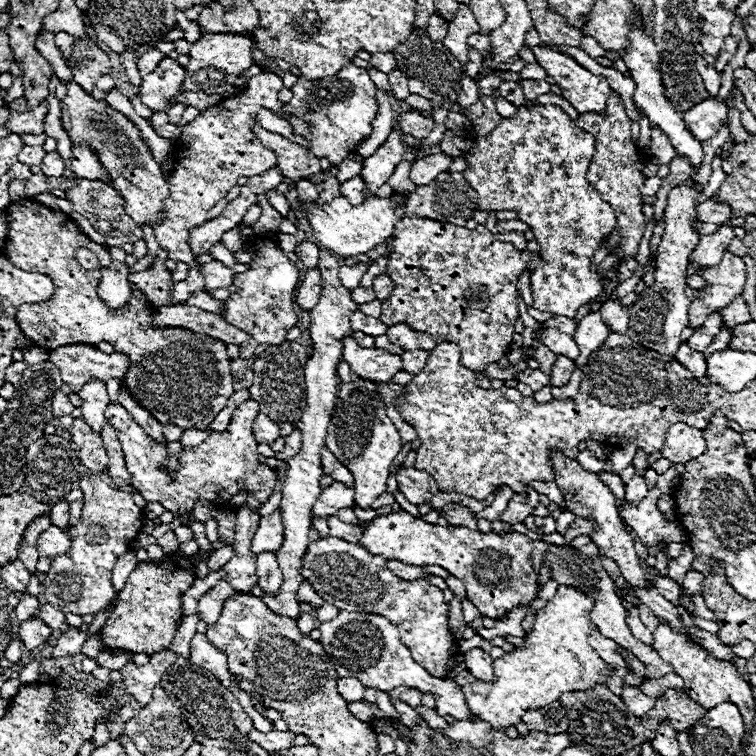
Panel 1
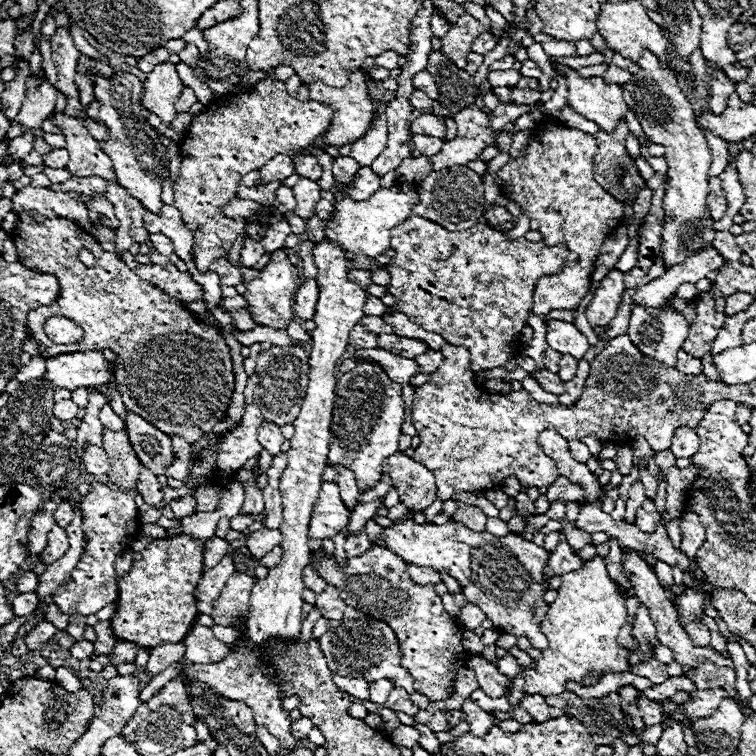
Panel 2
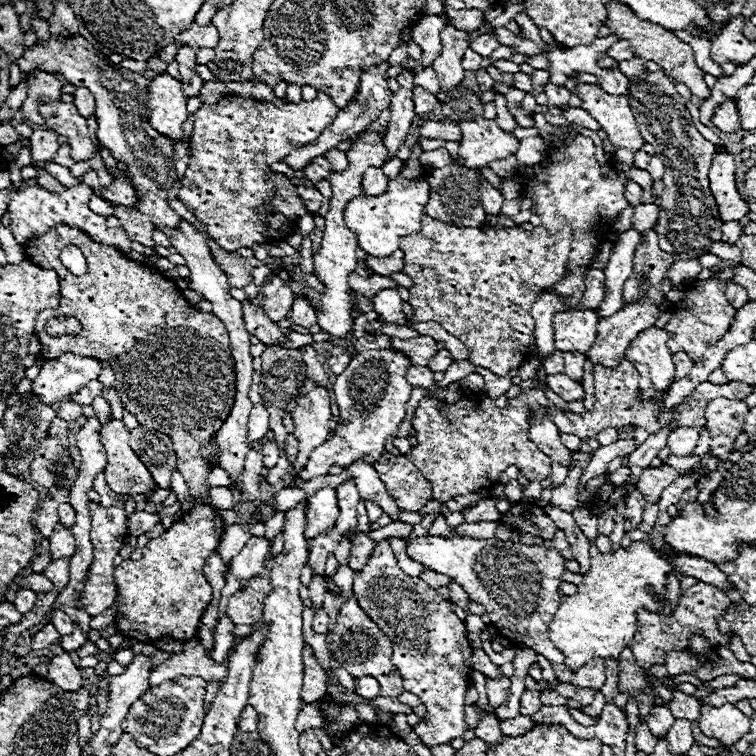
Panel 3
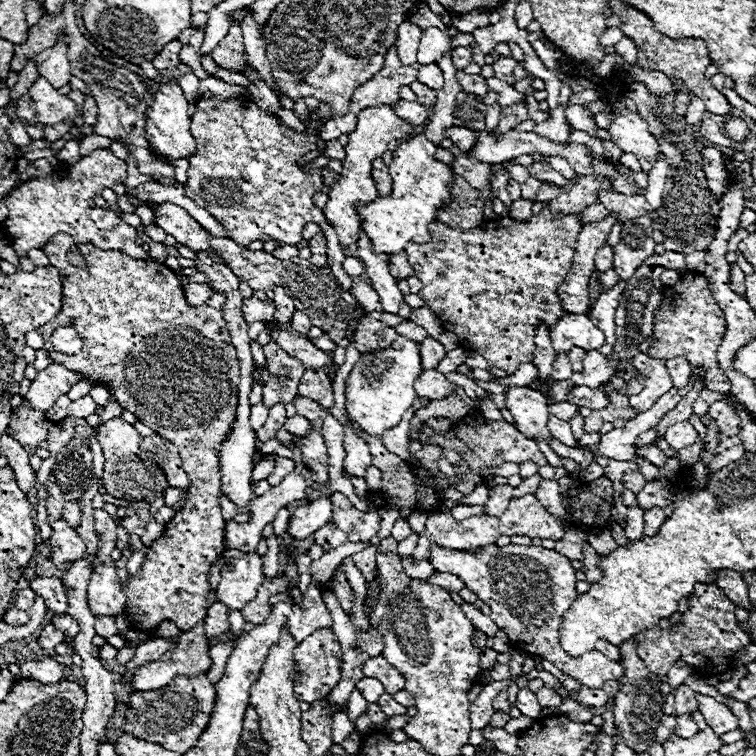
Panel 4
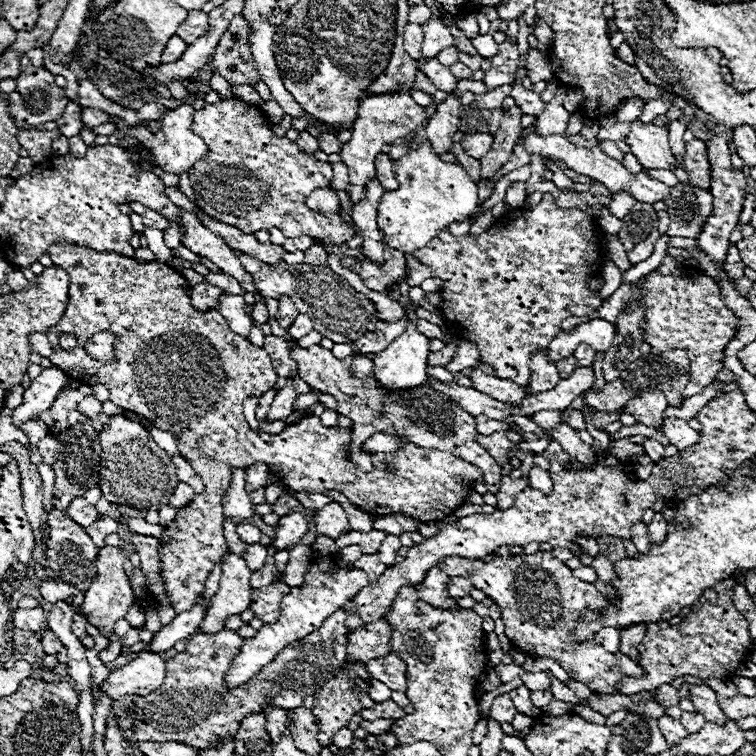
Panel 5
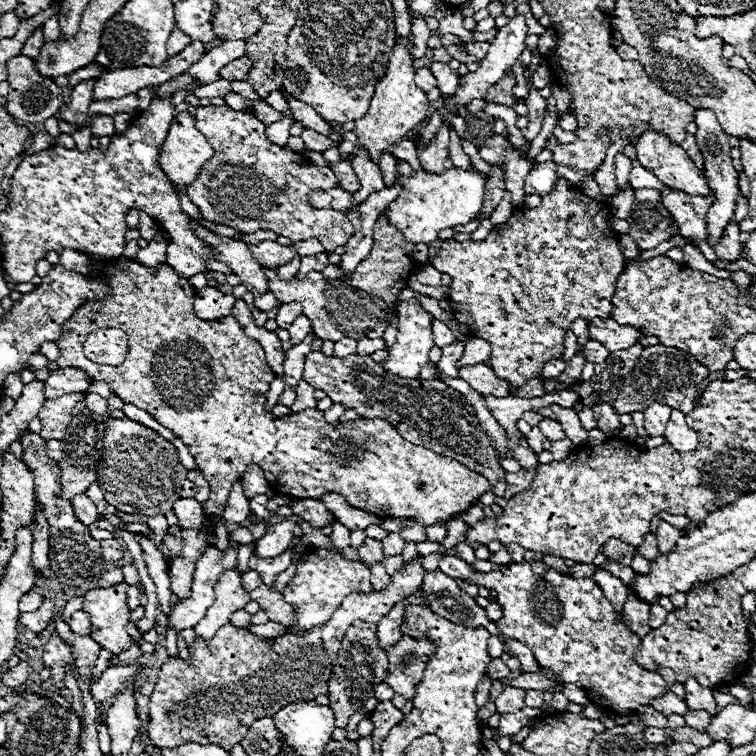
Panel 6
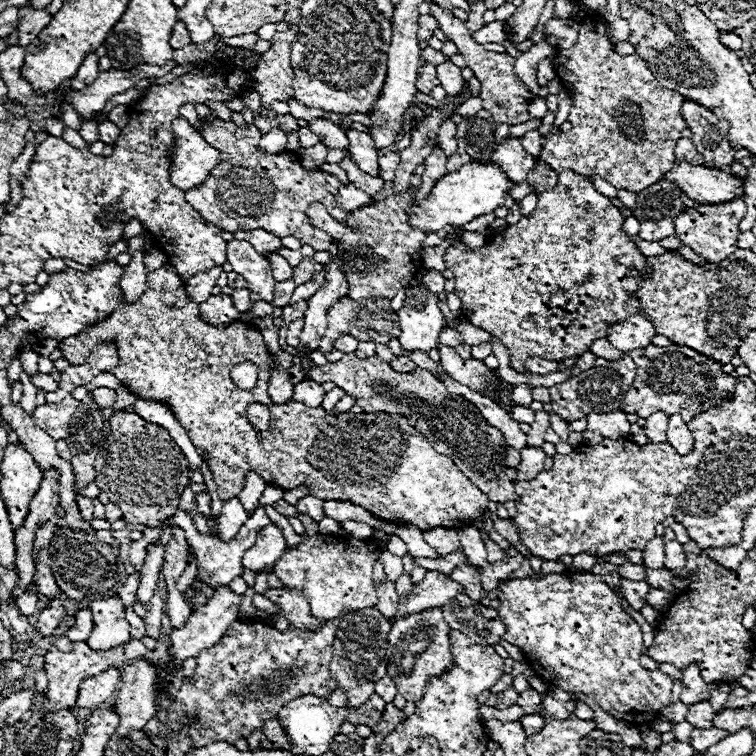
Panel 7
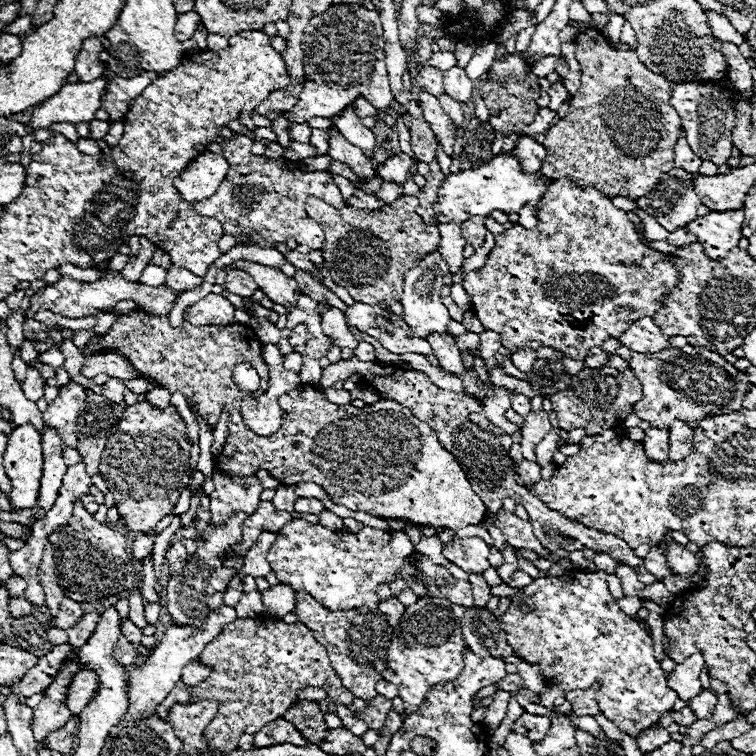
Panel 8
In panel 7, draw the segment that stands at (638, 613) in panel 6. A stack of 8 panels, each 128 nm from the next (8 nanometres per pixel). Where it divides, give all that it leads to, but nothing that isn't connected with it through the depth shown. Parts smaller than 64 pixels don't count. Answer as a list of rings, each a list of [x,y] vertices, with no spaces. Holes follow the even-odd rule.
[[[620,578],[620,590],[622,590],[622,596],[628,600],[628,604],[634,610],[640,610],[646,604],[646,594],[650,592],[650,584],[646,584],[644,580],[636,582],[628,578]]]

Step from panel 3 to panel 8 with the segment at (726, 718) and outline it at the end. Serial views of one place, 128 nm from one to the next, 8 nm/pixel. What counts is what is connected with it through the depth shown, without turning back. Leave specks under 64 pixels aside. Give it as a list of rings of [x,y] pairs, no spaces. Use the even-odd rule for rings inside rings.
[[[700,652],[692,654],[682,664],[676,664],[676,668],[666,676],[668,686],[672,686],[684,702],[690,702],[696,694],[700,694],[700,658]]]

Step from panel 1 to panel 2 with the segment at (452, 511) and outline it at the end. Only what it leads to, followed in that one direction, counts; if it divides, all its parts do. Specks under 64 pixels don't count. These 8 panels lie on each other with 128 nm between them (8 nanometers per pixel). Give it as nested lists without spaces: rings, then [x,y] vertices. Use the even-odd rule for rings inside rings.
[[[458,502],[458,508],[452,518],[476,532],[482,532],[486,528],[486,520],[488,520],[488,516],[478,506],[468,506],[462,502]]]

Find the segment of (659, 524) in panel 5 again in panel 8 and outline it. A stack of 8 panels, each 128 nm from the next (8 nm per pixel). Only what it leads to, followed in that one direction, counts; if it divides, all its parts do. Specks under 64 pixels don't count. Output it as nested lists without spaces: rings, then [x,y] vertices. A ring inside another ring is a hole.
[[[674,540],[668,542],[668,546],[666,546],[666,558],[668,558],[668,566],[672,568],[674,574],[694,574],[700,568],[696,554],[688,552],[684,546],[676,544]]]

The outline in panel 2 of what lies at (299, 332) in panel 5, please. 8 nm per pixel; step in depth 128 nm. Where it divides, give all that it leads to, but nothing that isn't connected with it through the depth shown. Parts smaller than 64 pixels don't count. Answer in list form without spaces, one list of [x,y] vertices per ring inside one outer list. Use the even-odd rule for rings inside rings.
[[[314,278],[306,280],[294,294],[294,314],[302,320],[312,320],[318,302],[318,284]]]

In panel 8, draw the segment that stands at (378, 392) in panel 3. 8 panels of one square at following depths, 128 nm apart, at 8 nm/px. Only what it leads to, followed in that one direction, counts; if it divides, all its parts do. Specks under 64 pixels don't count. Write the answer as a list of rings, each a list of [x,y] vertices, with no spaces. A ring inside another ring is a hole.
[[[430,252],[422,258],[422,262],[412,268],[406,278],[404,278],[404,292],[402,292],[402,306],[404,306],[404,314],[402,318],[406,320],[406,324],[410,326],[414,336],[426,338],[430,332],[446,332],[446,326],[450,322],[450,314],[446,310],[446,306],[442,304],[440,298],[440,290],[444,286],[444,276],[448,274],[448,264],[446,260],[440,256],[440,252]]]

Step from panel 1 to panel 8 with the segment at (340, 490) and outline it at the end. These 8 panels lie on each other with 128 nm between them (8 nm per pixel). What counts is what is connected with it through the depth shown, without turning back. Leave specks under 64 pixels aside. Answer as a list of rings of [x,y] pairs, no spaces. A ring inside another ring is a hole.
[[[264,532],[260,534],[260,538],[256,540],[256,544],[244,554],[244,562],[242,562],[242,568],[240,568],[240,574],[236,574],[240,580],[246,578],[246,576],[252,576],[252,578],[260,578],[260,576],[266,576],[270,572],[270,564],[266,560],[266,554],[272,546],[272,542],[276,540],[276,534],[272,532]]]

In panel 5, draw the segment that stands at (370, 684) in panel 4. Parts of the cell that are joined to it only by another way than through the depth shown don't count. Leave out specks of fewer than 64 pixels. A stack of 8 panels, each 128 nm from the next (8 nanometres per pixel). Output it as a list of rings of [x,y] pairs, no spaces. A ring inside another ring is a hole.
[[[374,680],[372,682],[372,686],[370,686],[370,690],[368,690],[368,694],[370,694],[370,698],[374,700],[374,702],[382,702],[382,700],[388,700],[390,698],[390,688],[388,686],[384,686],[382,682],[378,682],[378,680]]]

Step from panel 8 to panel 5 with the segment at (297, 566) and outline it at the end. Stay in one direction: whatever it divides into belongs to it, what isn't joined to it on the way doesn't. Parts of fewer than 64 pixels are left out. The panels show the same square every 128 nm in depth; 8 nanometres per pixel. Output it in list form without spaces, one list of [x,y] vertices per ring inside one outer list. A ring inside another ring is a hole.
[[[316,556],[304,576],[304,584],[298,588],[290,588],[290,594],[280,602],[280,618],[276,624],[264,624],[254,638],[246,638],[240,654],[232,660],[230,670],[226,672],[226,684],[228,686],[242,686],[248,682],[262,666],[274,660],[274,656],[288,646],[294,640],[304,638],[306,634],[314,632],[316,628],[322,626],[322,622],[342,608],[348,600],[352,600],[364,586],[368,586],[368,576],[366,572],[358,568],[340,568],[334,558],[330,556]]]

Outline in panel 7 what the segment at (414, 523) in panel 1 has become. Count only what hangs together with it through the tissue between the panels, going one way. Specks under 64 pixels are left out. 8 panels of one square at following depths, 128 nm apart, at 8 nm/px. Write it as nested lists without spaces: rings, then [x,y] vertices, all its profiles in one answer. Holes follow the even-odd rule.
[[[398,526],[396,536],[400,536],[406,542],[410,556],[422,556],[422,558],[442,558],[436,550],[432,550],[424,542],[423,531],[416,526]],[[532,574],[526,580],[502,580],[498,590],[498,614],[506,626],[504,640],[518,646],[532,666],[542,666],[548,682],[554,682],[568,694],[582,692],[594,696],[604,712],[632,726],[654,720],[660,708],[672,704],[672,678],[660,670],[646,670],[640,666],[640,656],[646,650],[640,626],[622,610],[618,596],[600,574]]]

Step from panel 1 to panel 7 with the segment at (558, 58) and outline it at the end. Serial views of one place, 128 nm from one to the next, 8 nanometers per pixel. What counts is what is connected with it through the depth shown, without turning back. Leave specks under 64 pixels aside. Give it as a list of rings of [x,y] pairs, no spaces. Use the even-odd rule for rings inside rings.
[[[676,162],[662,178],[674,182],[688,198],[696,202],[730,202],[736,200],[736,190],[742,188],[744,178],[726,174],[706,166],[690,166]]]

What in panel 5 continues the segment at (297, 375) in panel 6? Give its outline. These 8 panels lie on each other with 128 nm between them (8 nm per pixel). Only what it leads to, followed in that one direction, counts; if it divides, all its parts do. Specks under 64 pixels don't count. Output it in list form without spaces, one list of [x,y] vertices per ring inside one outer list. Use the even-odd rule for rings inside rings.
[[[294,380],[288,382],[288,386],[284,386],[278,394],[276,394],[276,400],[268,412],[268,420],[282,420],[282,418],[288,418],[294,410],[294,402],[296,402],[296,390],[294,390]]]

